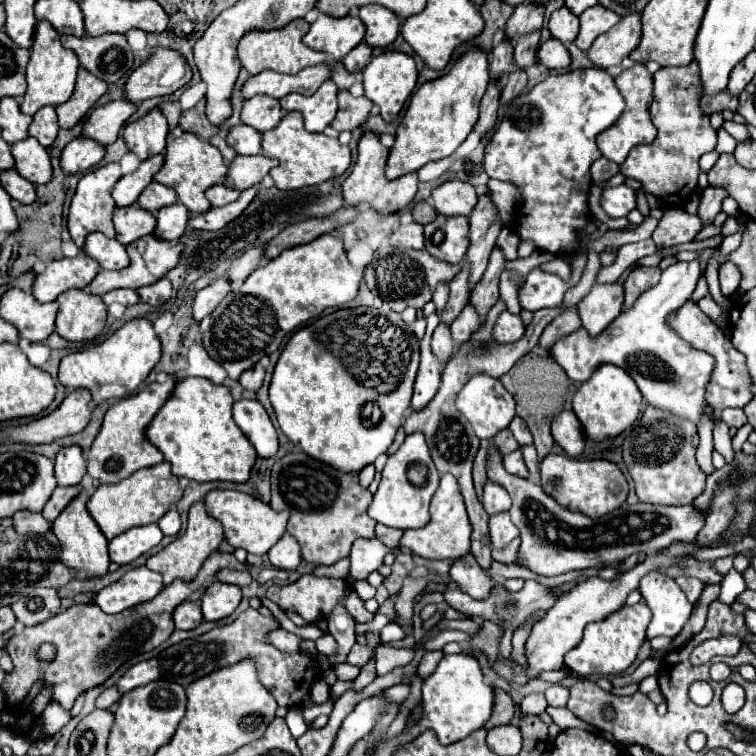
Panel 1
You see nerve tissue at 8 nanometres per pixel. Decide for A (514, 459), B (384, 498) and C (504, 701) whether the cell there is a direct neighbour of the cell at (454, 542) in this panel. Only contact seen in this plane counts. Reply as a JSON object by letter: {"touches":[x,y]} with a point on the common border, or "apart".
{"A":"apart","B":{"touches":[428,509]},"C":"apart"}

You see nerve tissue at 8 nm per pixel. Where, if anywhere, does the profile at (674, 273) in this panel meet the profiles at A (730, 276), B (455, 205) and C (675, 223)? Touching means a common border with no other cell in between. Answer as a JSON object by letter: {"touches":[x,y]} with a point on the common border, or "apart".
{"A":"apart","B":"apart","C":"apart"}

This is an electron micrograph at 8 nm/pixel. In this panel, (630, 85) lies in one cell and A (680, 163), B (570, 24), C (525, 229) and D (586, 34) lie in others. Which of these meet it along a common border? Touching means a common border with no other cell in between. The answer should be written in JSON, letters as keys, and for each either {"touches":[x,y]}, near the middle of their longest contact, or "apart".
{"A":{"touches":[650,119]},"B":"apart","C":{"touches":[615,121]},"D":"apart"}

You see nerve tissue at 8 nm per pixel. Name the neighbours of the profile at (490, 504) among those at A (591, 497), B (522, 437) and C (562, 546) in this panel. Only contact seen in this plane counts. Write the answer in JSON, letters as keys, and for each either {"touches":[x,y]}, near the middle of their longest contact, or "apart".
{"A":"apart","B":"apart","C":{"touches":[504,489]}}

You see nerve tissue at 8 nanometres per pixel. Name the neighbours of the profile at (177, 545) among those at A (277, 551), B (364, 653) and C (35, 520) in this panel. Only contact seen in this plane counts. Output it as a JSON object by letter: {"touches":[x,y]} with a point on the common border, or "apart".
{"A":"apart","B":"apart","C":"apart"}

